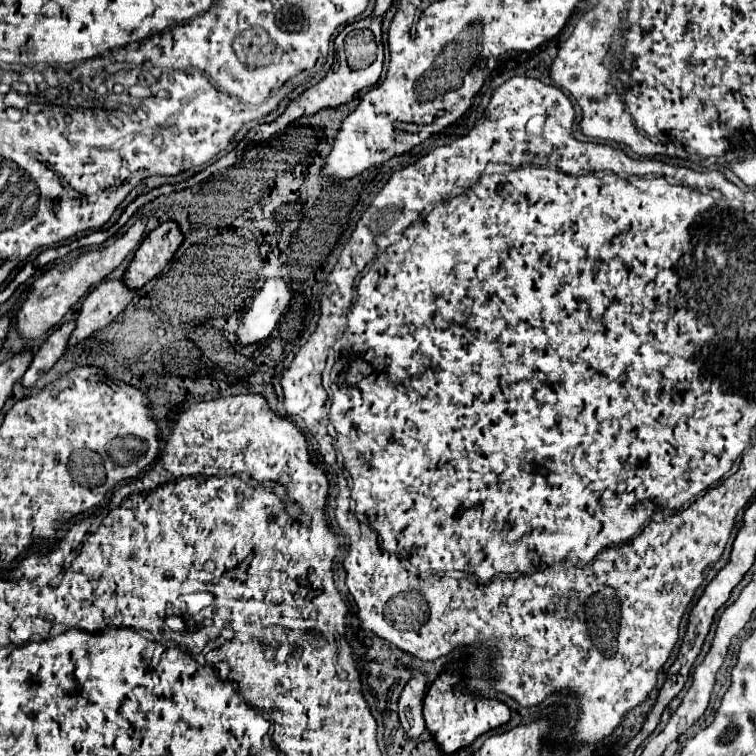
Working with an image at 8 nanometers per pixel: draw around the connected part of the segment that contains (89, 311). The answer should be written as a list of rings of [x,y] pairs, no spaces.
[[[121,279],[99,283],[83,301],[69,347],[77,345],[97,329],[109,325],[127,307],[127,303],[135,297],[135,293],[137,291],[129,289]]]

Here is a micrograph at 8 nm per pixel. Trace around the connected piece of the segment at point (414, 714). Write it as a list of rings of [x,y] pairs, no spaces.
[[[423,673],[409,679],[399,697],[399,719],[409,737],[417,737],[425,731],[425,719],[423,719],[425,691],[427,691],[427,675]]]

